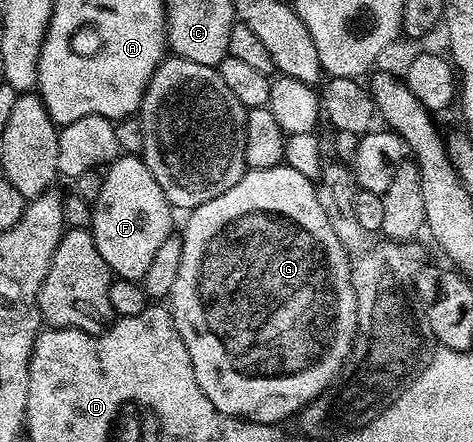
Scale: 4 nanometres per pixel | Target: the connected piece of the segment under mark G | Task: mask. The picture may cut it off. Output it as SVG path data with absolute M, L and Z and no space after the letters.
M284 162L271 168L251 168L232 186L232 190L224 190L216 198L204 202L189 213L186 229L180 232L182 237L182 253L180 254L180 272L176 274L176 286L172 286L168 297L170 315L174 317L174 325L188 346L188 358L192 358L192 370L196 370L196 382L200 382L200 390L208 394L208 402L216 406L219 414L226 418L241 418L255 424L281 425L281 420L297 417L302 409L307 408L316 397L333 385L337 375L346 365L348 354L352 350L352 342L356 334L358 319L356 318L356 294L352 286L351 253L336 238L336 230L328 222L328 214L324 214L324 206L320 206L320 198L315 181L304 178L297 170L292 170Z

